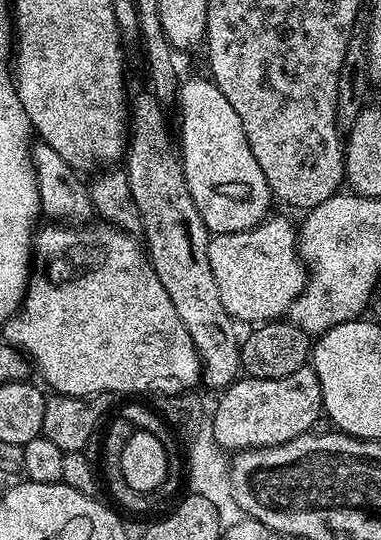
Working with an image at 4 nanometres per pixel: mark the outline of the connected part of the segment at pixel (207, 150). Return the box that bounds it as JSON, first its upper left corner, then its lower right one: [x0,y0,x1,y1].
[179,78,275,235]

